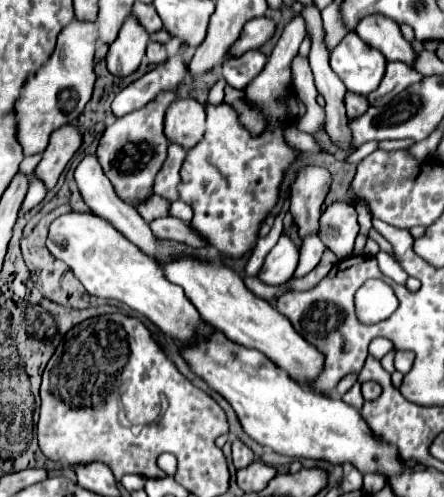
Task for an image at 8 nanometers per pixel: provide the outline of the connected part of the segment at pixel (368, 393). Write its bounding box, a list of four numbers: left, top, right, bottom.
[363,381,381,401]

